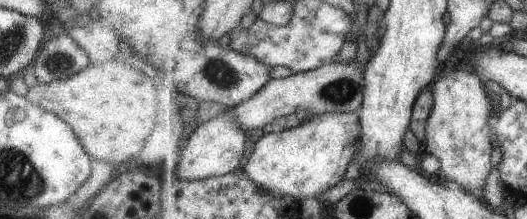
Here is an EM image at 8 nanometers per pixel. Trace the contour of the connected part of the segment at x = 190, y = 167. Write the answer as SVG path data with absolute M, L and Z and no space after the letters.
M228 109L214 119L201 123L179 148L176 156L180 162L176 171L178 178L194 181L235 172L240 168L243 156L250 153L247 141L248 134L244 128L241 128L233 109Z

